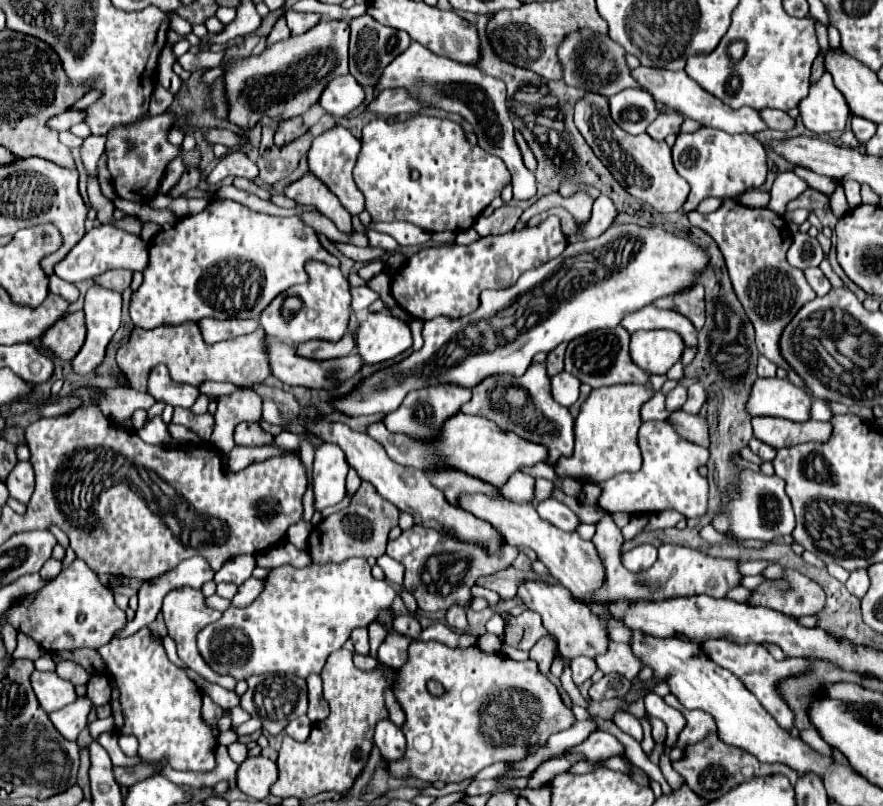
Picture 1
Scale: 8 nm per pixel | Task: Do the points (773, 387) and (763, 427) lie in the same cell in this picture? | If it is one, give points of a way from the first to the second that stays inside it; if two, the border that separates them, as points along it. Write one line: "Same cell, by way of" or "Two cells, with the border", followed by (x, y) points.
Two cells, with the border (751, 417), (778, 417), (794, 422), (805, 422), (808, 421), (810, 418)

